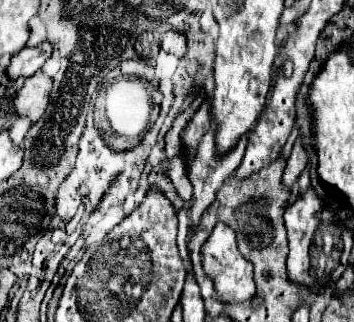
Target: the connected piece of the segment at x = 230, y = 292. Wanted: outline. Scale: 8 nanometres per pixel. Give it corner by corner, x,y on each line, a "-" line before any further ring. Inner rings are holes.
243,260
241,266
227,264
225,274
215,278
215,288
219,292
219,298
225,302
247,302
255,294
253,270
249,262

